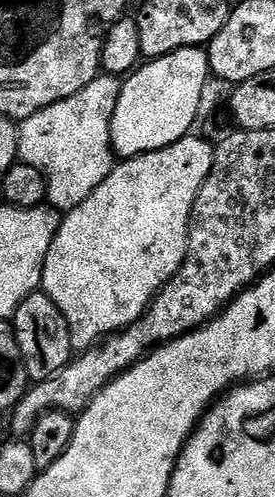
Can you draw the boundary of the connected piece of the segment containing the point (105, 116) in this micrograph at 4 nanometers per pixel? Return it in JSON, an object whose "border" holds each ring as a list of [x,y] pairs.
{"border":[[[101,73],[82,92],[74,92],[74,96],[58,100],[58,104],[50,104],[50,108],[42,108],[19,123],[19,161],[38,168],[46,176],[48,202],[57,211],[78,208],[110,176],[114,165],[110,124],[114,108],[118,108],[121,85],[119,77]]]}

